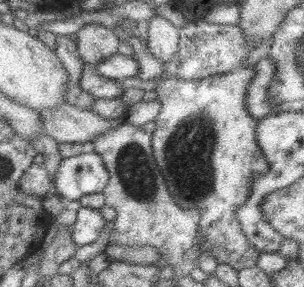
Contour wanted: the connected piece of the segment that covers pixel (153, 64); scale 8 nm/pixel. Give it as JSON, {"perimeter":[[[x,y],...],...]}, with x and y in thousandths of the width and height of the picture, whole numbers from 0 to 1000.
{"perimeter":[[[398,70],[391,84],[378,84],[375,111],[398,143],[438,164],[431,199],[457,220],[444,268],[464,282],[503,279],[516,289],[513,345],[526,352],[530,373],[510,404],[513,439],[497,467],[500,540],[553,648],[556,683],[602,732],[651,739],[651,812],[661,822],[671,895],[694,889],[717,916],[753,923],[780,944],[839,927],[855,878],[813,840],[770,756],[776,725],[796,721],[819,690],[839,617],[875,606],[885,585],[885,568],[839,491],[839,439],[852,422],[813,394],[813,307],[826,293],[826,272],[839,272],[839,233],[789,230],[753,254],[635,282],[602,282],[576,265],[536,265],[539,220],[484,174],[480,146],[457,125],[428,118],[401,87],[405,77],[408,70]]]}

